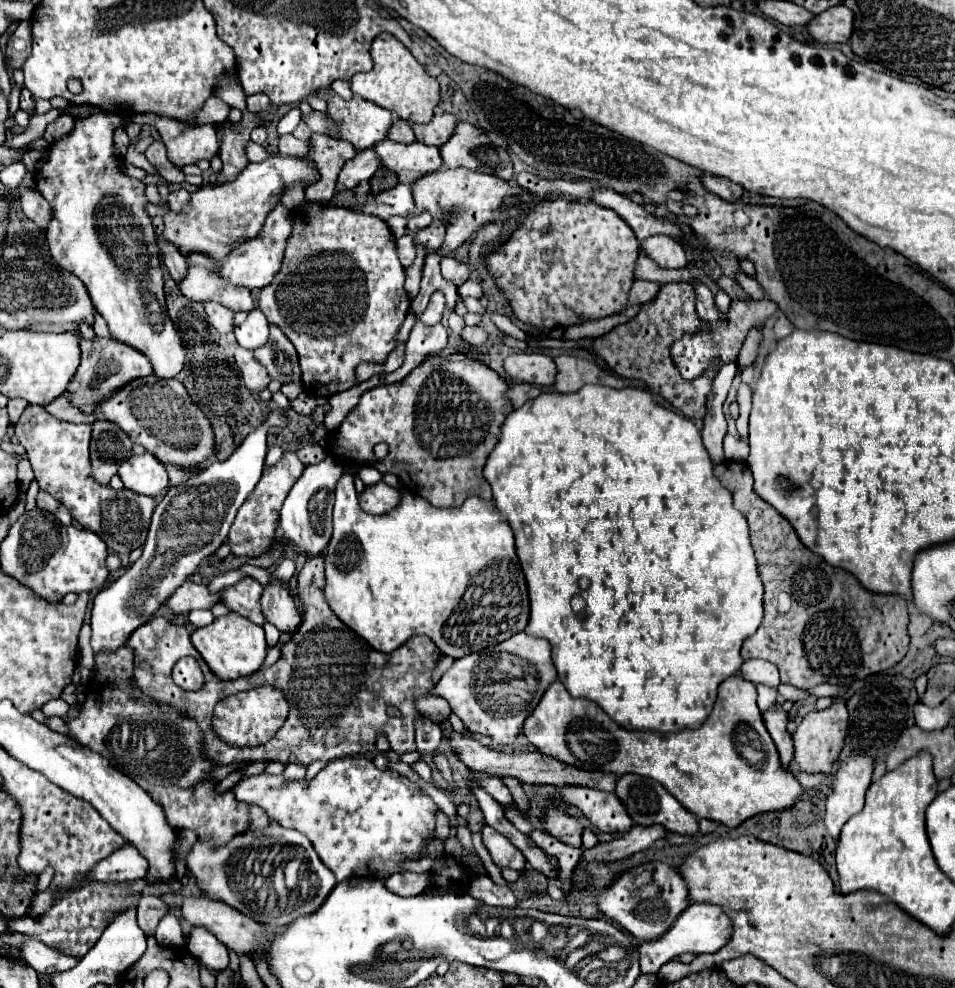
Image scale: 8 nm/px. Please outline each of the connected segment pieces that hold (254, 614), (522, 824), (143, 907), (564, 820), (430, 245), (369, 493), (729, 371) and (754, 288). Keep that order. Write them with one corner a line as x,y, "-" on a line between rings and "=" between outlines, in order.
245,576
243,580
239,580
237,584
233,586
227,586
221,590
221,602
241,614
241,616
247,616
249,620
253,620
255,624
263,626
265,618
261,616
261,608
259,608
259,596
261,596
261,584
251,578
251,576
=
507,810
504,812
505,817
525,836
531,834
531,825
528,820
518,811
=
143,894
139,898
137,906
137,922
145,934
153,934
159,920
169,912
169,906
161,896
147,896
=
549,808
549,814
545,816
547,824
545,824
545,830
559,838
561,842
569,844
569,846
575,846
579,848
581,846
581,832
583,832
583,826
579,824
577,818
571,818
569,814
565,814
563,810
557,810
557,808
=
437,218
437,220
433,220
427,228
423,228
421,232
417,232
417,234
415,234
415,240
427,244
427,250
429,250
429,252
435,252
435,250
443,244
445,230
447,230
445,222
443,222
441,218
=
385,482
365,488
365,492
359,496
361,508
369,514
387,514
397,508
399,500
401,500
399,490
387,486
=
727,362
713,380
713,390
709,396
727,396
735,374
737,374
737,362
=
739,272
739,274
737,274
737,282
741,284
741,288
743,288
753,300
763,300
763,298
765,298
765,292
763,292
763,288
759,286
759,282
757,282
755,278
749,278
749,276
745,276
743,272

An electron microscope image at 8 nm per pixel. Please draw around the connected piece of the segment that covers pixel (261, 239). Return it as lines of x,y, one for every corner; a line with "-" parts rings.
277,204
273,208
273,212
267,216
263,232
253,240
245,240
245,242
237,244
229,252
229,256
225,260
221,260
221,264
217,266
217,272
221,274
221,278
229,280
235,286
245,286
249,290
259,290
259,288
267,286
279,270
281,256
283,256
283,250
285,250
285,240
291,234
289,216
291,216
291,212
283,204

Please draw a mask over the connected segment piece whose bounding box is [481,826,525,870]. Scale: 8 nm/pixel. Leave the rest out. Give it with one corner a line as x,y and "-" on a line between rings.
485,826
481,832
483,832
483,844
487,846
495,866
525,870
525,856
505,836
501,836
497,830
489,826

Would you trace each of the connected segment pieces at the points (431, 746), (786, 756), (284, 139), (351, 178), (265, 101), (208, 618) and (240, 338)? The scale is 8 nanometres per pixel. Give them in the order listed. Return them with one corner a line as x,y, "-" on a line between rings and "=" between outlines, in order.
419,718
415,722
415,740
417,740
417,750
419,752
437,752
441,740
443,740
443,734
441,734
441,728
431,722
429,718
=
773,708
769,712
763,714
763,720
765,720
765,726
767,726
767,732
771,734
775,746
777,746
777,752
779,752
779,760
781,760
781,766
787,768
791,758
793,758
793,742
791,742
791,734
787,732
787,714
779,708
=
283,134
283,136
279,136
279,154
305,156
307,154
307,142
297,140
293,134
=
373,148
369,150
361,150
357,152
359,156
351,158
345,162
345,166
339,172
337,178
337,186
339,188
355,188
359,182
371,180
371,176
375,174
375,170
379,168
379,158
373,152
=
251,94
251,96
247,96
247,110
249,112
265,112
267,108
269,108
269,98
265,96
265,94
=
193,610
189,612
189,622
199,628
199,626
207,626
209,622
213,622
213,616
209,610
=
251,310
247,320
239,324
235,330
235,338
241,348
255,350
261,348
261,344
269,342
269,322
261,310

